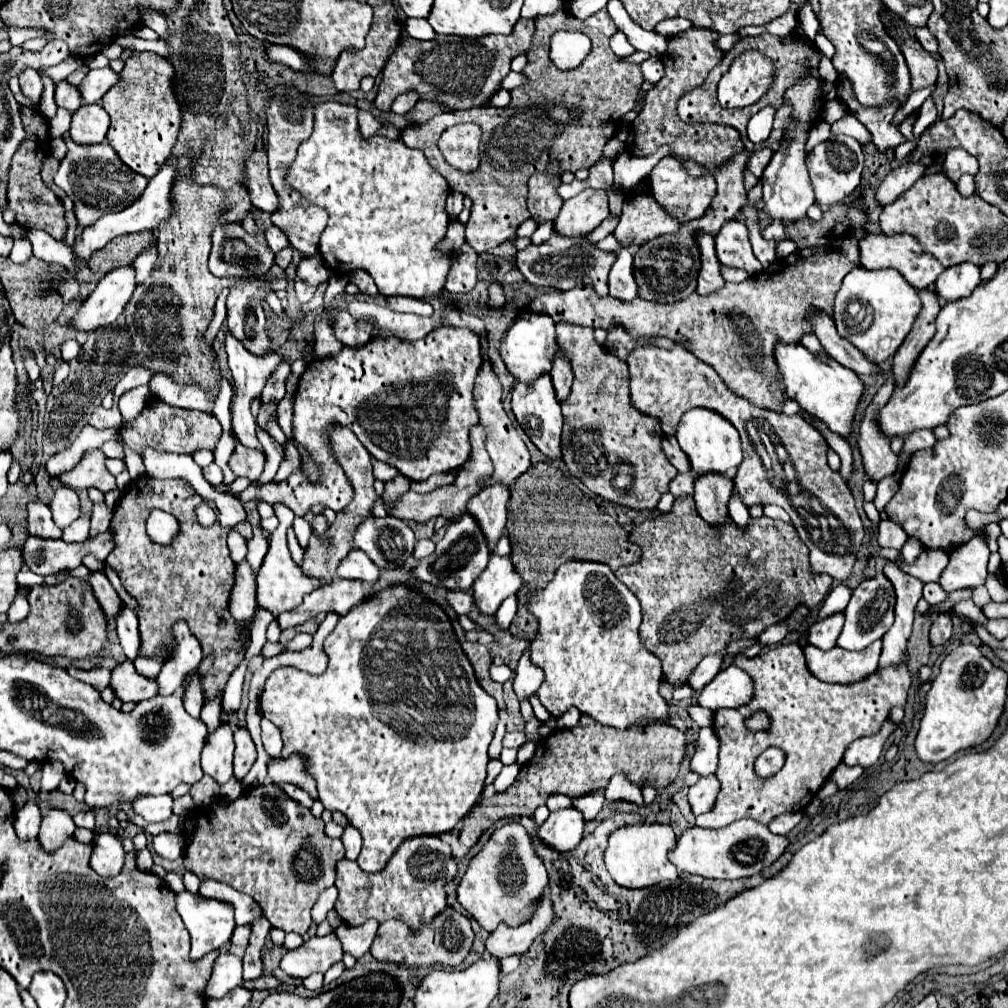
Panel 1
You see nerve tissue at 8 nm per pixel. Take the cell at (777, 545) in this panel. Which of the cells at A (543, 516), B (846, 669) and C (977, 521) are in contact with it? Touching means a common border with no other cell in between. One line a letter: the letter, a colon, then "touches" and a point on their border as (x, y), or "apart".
A: touches (639, 548)
B: apart
C: apart

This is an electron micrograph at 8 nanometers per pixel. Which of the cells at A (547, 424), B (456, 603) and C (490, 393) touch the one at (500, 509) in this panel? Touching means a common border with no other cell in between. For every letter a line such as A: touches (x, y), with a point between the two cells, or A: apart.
A: apart
B: apart
C: touches (501, 482)

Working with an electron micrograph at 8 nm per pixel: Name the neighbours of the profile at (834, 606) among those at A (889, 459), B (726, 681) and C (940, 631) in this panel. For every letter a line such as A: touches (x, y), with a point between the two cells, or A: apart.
A: apart
B: apart
C: apart

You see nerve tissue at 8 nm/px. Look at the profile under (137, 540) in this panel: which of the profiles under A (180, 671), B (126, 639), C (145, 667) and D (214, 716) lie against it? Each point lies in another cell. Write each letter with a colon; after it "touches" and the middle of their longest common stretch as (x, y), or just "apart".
A: touches (190, 631)
B: touches (139, 635)
C: touches (150, 654)
D: touches (214, 696)

